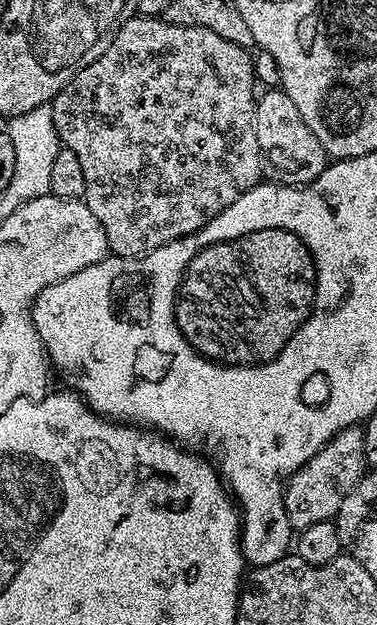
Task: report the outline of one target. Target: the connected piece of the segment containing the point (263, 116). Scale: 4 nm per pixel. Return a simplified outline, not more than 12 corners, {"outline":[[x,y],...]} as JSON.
{"outline":[[280,88],[257,98],[263,174],[305,186],[327,165],[323,144]]}

